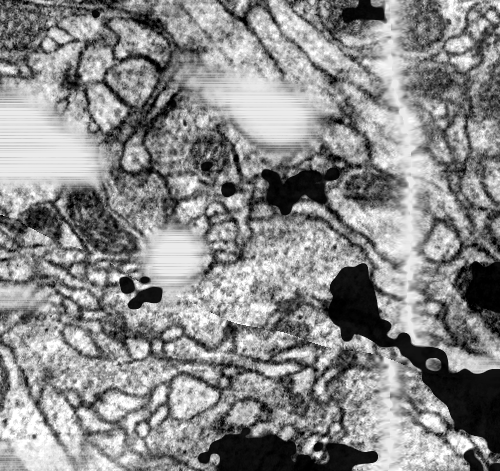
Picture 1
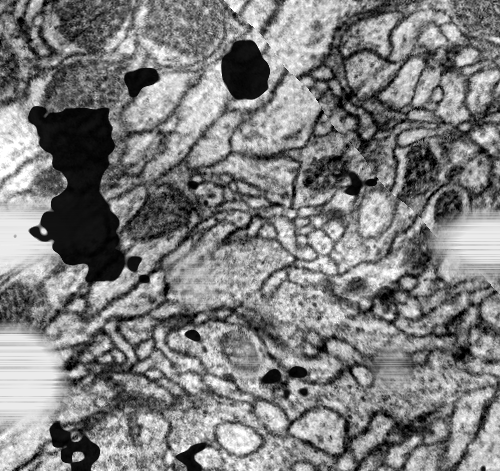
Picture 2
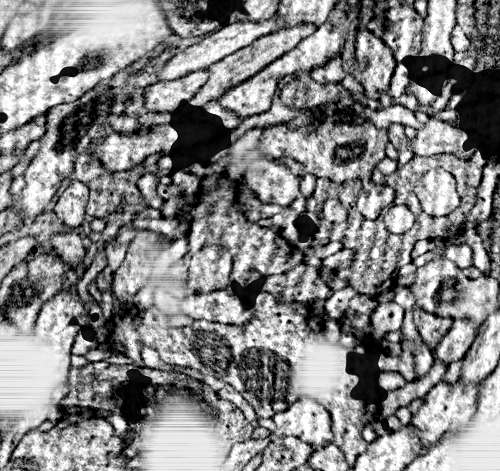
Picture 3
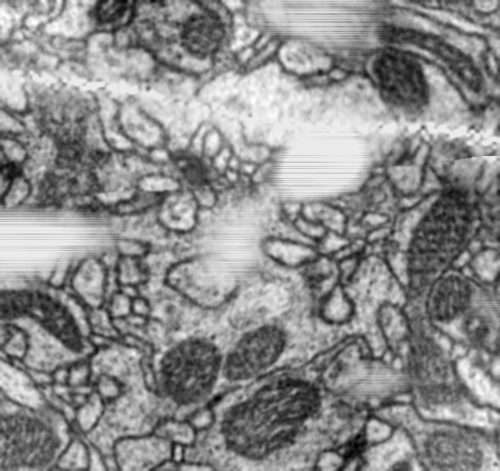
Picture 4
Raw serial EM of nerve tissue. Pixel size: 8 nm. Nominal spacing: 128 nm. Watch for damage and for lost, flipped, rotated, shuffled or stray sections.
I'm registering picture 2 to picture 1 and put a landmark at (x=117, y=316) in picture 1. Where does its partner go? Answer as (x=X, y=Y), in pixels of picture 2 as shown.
(x=379, y=350)

